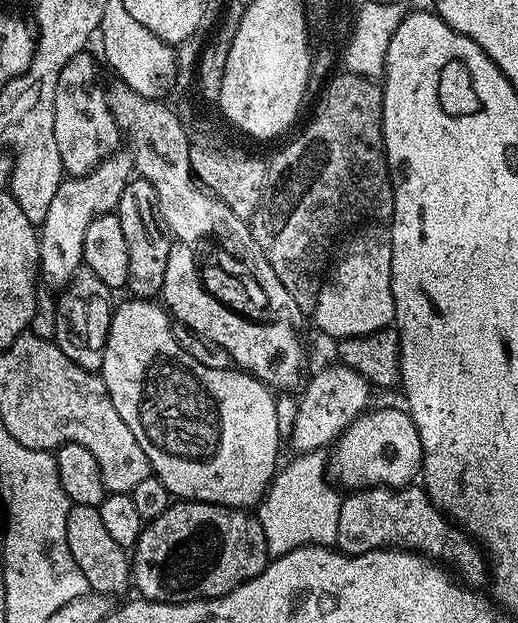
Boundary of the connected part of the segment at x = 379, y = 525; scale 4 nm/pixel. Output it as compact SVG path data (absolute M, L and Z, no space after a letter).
M409 484L399 488L369 486L351 491L341 501L340 511L338 512L338 536L336 537L335 549L342 554L365 554L371 550L382 550L388 547L414 550L417 554L424 555L425 558L431 558L433 562L439 562L441 566L455 572L459 581L472 588L483 587L483 582L485 585L490 576L490 562L480 543L471 534L467 534L461 526L457 526L452 519L446 517L432 503L426 491L416 484Z

